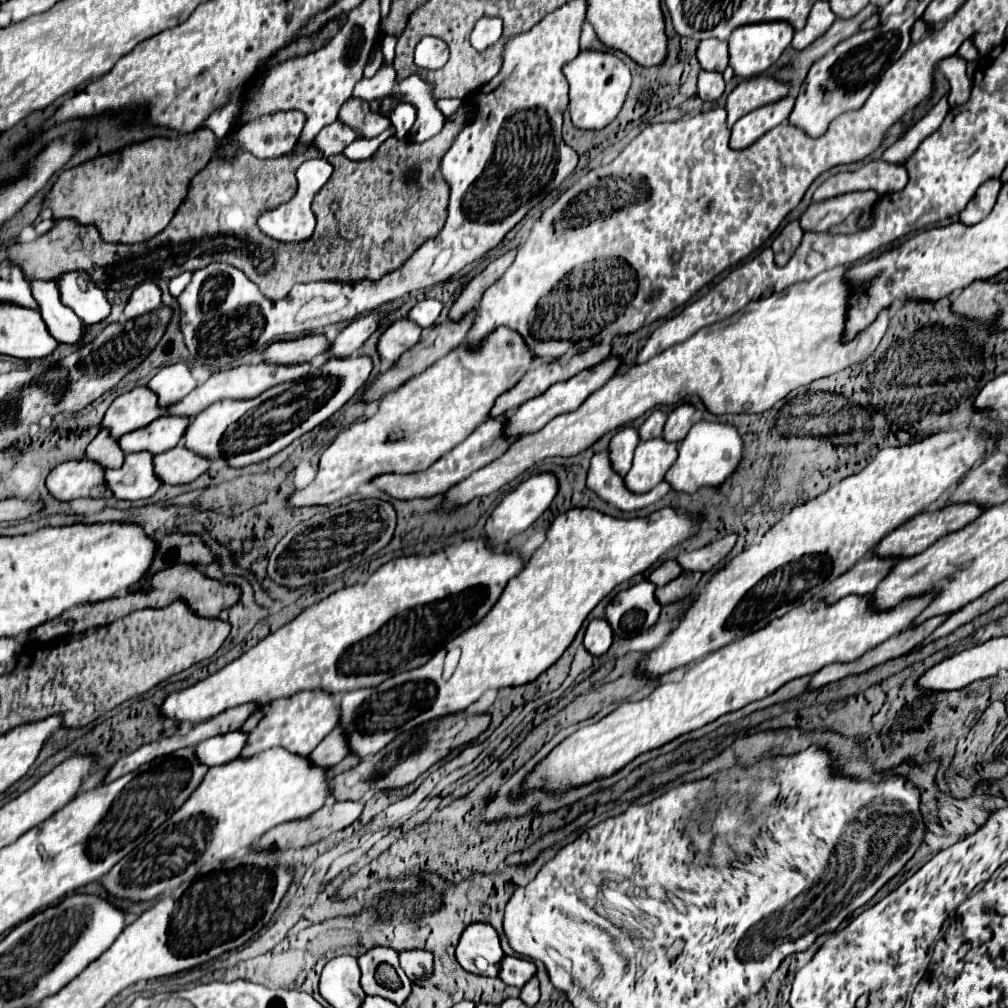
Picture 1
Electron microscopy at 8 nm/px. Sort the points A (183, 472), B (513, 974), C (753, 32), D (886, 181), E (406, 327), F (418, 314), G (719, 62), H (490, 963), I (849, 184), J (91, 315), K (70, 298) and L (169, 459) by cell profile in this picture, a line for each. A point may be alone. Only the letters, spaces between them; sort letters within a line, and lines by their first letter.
A L
B
C
D I
E
F
G
H
J K

